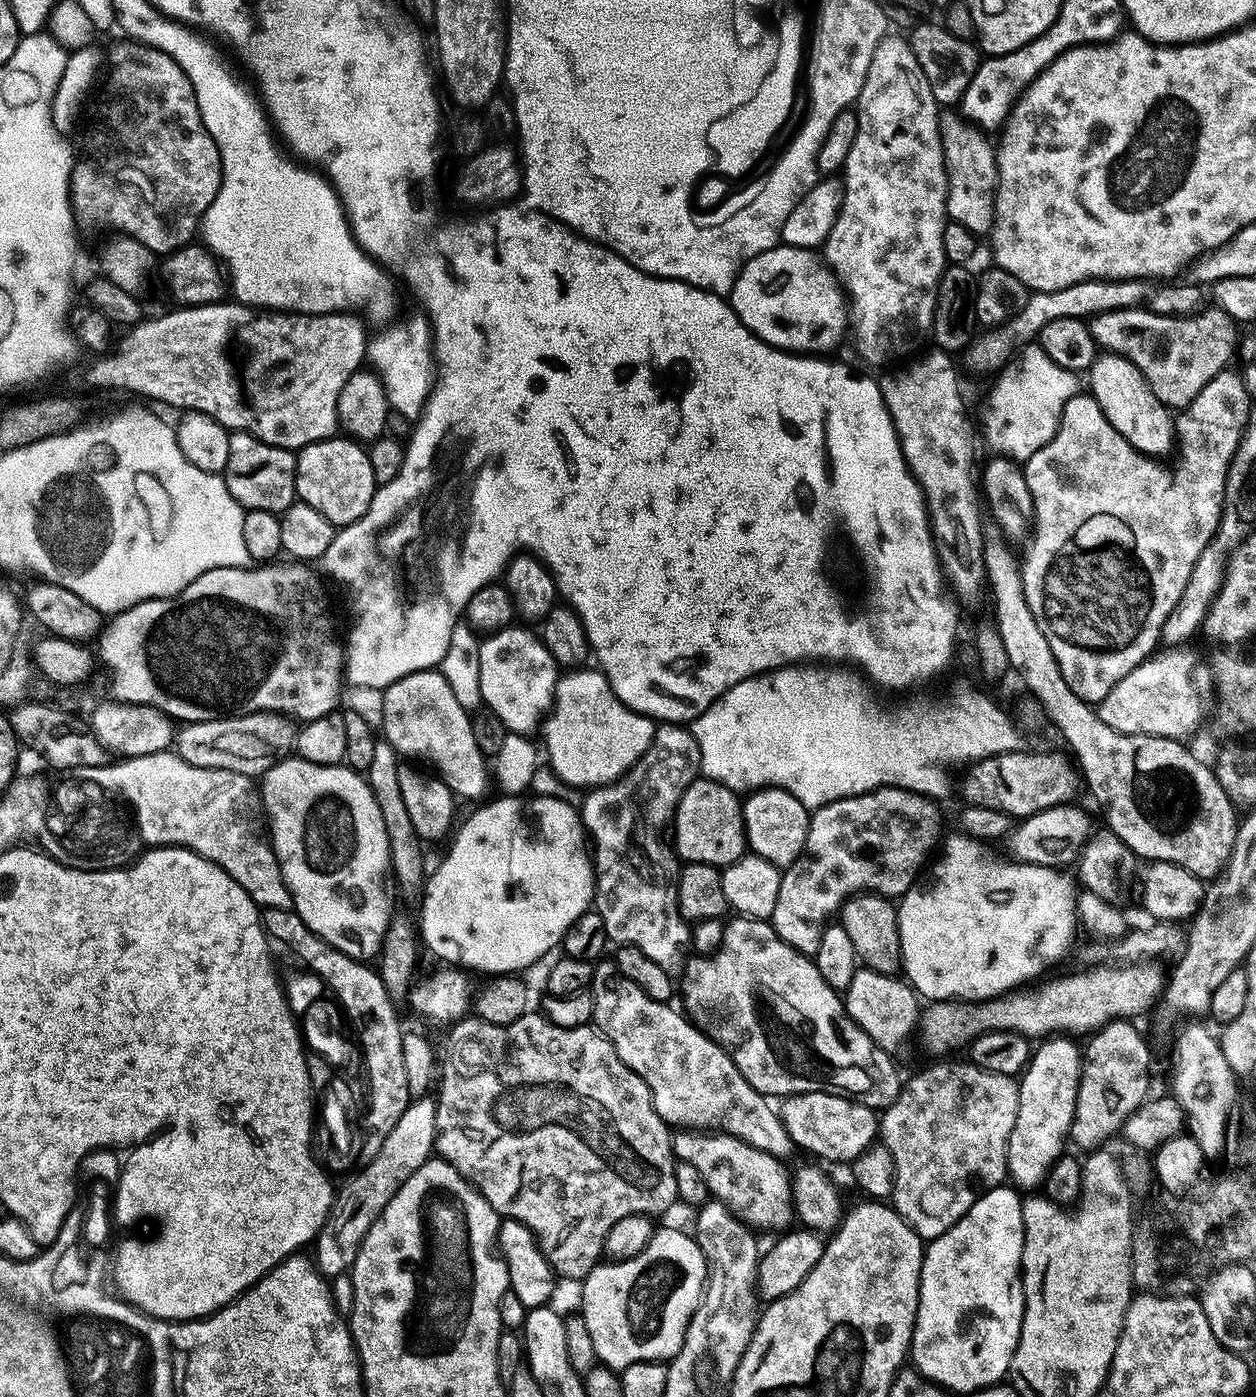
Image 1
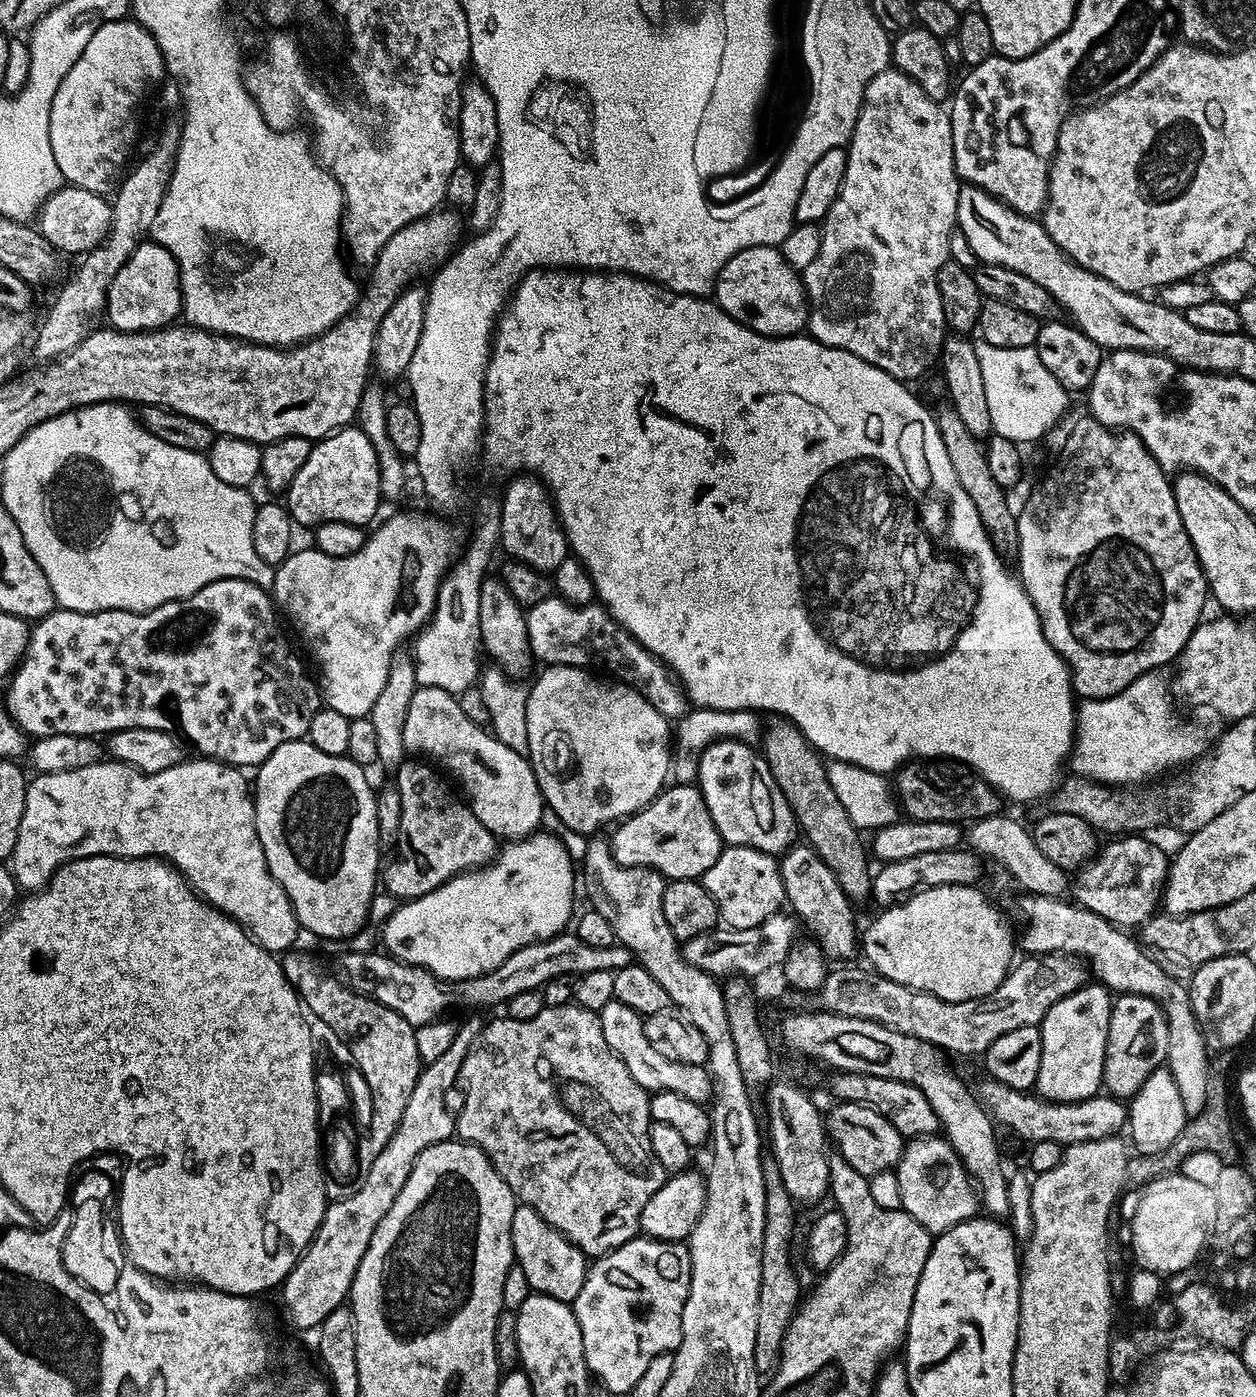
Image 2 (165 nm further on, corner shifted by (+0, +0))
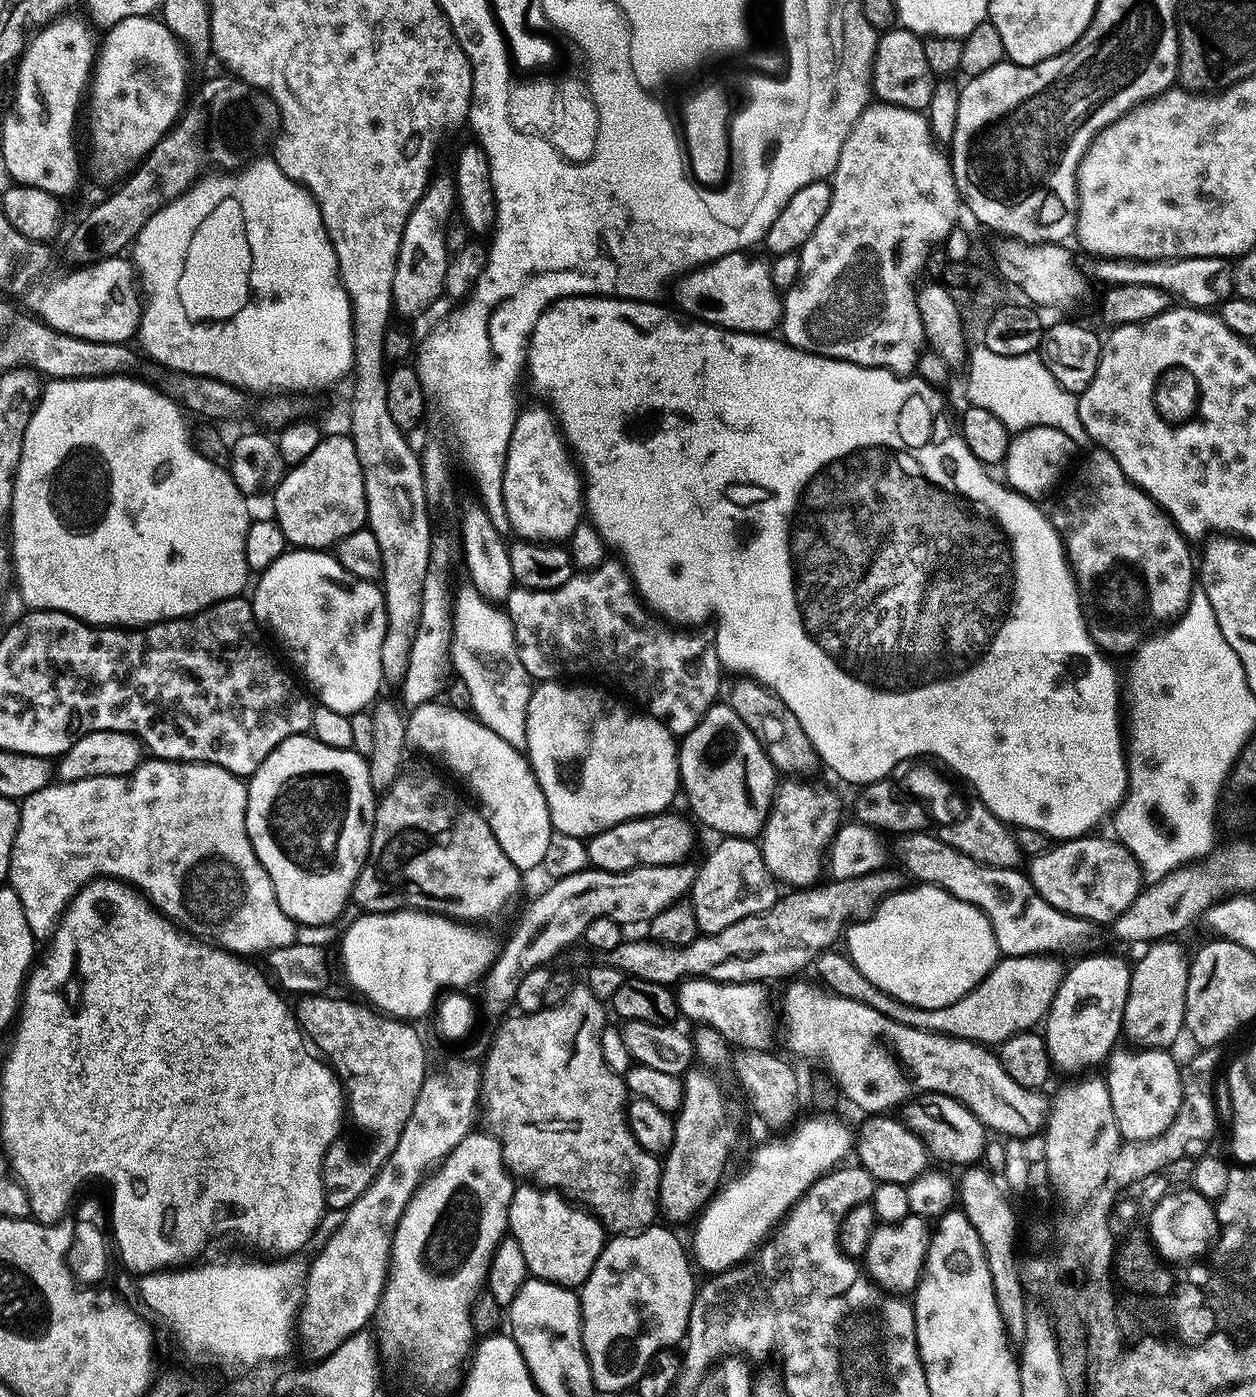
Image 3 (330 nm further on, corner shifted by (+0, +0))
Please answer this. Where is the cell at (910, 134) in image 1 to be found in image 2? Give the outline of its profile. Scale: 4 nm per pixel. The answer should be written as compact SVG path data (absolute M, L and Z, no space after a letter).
M889 66L878 73L876 77L864 88L864 102L860 105L860 113L856 119L856 128L852 132L852 139L847 145L848 161L846 162L846 174L842 182L842 190L830 206L828 215L822 221L822 246L818 250L818 258L810 262L802 270L804 290L808 293L808 323L807 331L813 340L838 350L846 350L866 362L881 368L886 374L890 374L895 380L901 382L913 382L928 367L937 363L941 355L946 339L946 325L944 323L944 307L938 290L936 275L941 266L950 259L948 255L948 239L953 228L956 227L956 211L958 210L958 194L962 184L956 175L956 163L954 162L954 150L952 149L952 122L947 111L944 112L939 103L931 100L918 86L918 82L911 80L905 72L901 72L895 66Z

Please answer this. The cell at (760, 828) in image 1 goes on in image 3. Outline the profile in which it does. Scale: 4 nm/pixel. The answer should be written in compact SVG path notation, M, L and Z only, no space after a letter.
M727 702L711 704L706 714L679 741L680 753L680 787L682 796L688 799L692 812L708 828L721 832L721 837L742 836L745 838L759 837L764 831L764 824L768 820L768 811L772 808L772 797L776 794L778 783L778 769L772 765L772 759L760 745L759 738L734 714L734 710Z

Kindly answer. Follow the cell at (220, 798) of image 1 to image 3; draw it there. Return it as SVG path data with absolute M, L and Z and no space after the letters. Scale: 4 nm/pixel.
M145 759L129 776L103 776L102 778L82 778L78 782L53 782L42 790L25 796L19 801L20 821L18 834L12 847L12 861L8 867L7 883L18 894L18 902L22 902L22 914L26 914L26 922L37 941L44 942L55 933L64 911L68 909L72 899L79 895L85 884L91 880L107 878L119 880L143 894L148 903L161 916L175 922L185 933L191 934L206 944L214 944L225 948L228 952L249 954L260 952L266 954L278 946L290 946L297 943L298 925L291 920L278 906L278 898L274 894L274 886L270 882L270 874L258 862L258 854L254 854L254 846L246 834L246 802L248 801L248 786L241 777L230 774L222 766L213 764L189 764L178 760Z

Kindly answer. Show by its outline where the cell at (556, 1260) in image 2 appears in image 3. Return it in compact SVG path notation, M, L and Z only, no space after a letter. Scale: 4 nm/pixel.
M532 1182L521 1184L524 1184L521 1188L519 1185L512 1189L508 1232L518 1242L529 1273L538 1280L579 1289L586 1282L590 1270L594 1270L594 1262L598 1262L600 1251L604 1249L604 1225L591 1212L569 1202L554 1188L537 1186Z

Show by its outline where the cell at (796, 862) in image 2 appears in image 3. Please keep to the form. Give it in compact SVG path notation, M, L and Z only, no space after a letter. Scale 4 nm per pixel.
M784 778L777 783L768 820L758 837L768 873L781 885L788 884L784 886L793 889L809 887L820 878L826 849L842 823L840 800L835 790L808 779L812 778Z

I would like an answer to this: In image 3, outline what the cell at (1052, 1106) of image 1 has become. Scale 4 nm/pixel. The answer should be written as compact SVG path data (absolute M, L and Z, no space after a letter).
M1088 956L1065 971L1064 980L1054 994L1054 1002L1042 1021L1042 1035L1048 1047L1048 1056L1057 1069L1076 1070L1094 1064L1103 1065L1107 1061L1112 1049L1117 1047L1119 1040L1116 1039L1122 1036L1131 977L1129 961L1124 961L1120 956Z

